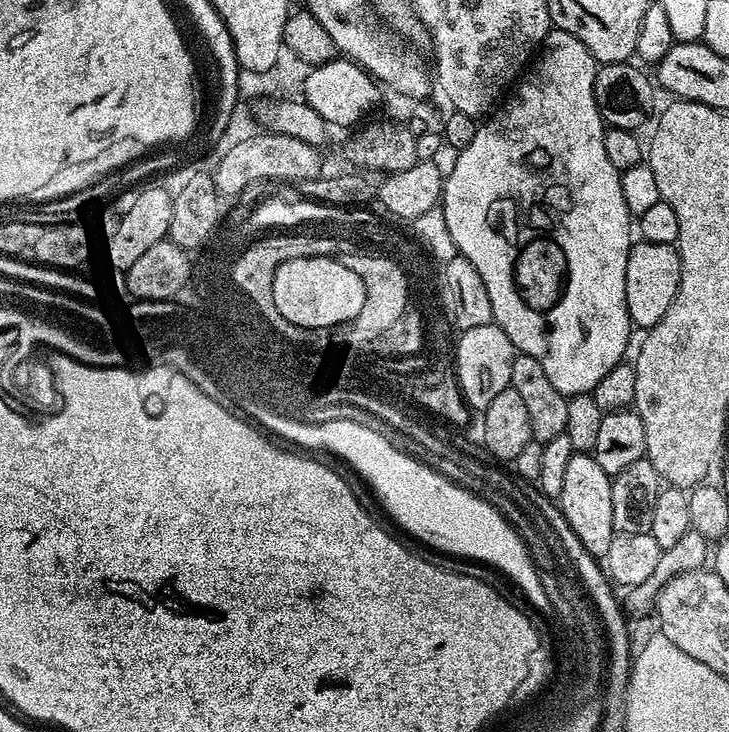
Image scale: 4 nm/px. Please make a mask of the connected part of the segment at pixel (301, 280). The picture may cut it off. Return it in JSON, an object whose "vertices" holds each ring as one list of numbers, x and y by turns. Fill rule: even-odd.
{"vertices":[[294,258,282,262,273,276,274,304,286,321,304,328,347,324,362,310,366,290,358,272,345,266,343,259]]}

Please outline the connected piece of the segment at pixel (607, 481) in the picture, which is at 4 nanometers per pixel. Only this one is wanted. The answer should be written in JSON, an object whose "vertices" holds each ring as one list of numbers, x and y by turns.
{"vertices":[[573,454,570,463,566,465,565,483,562,486,562,494,558,497,558,503,566,522,570,522,570,530,578,534,582,546,590,550,598,558,603,558,613,536,614,530,614,505,610,503,610,490,612,489,612,477,598,466,595,455]]}

